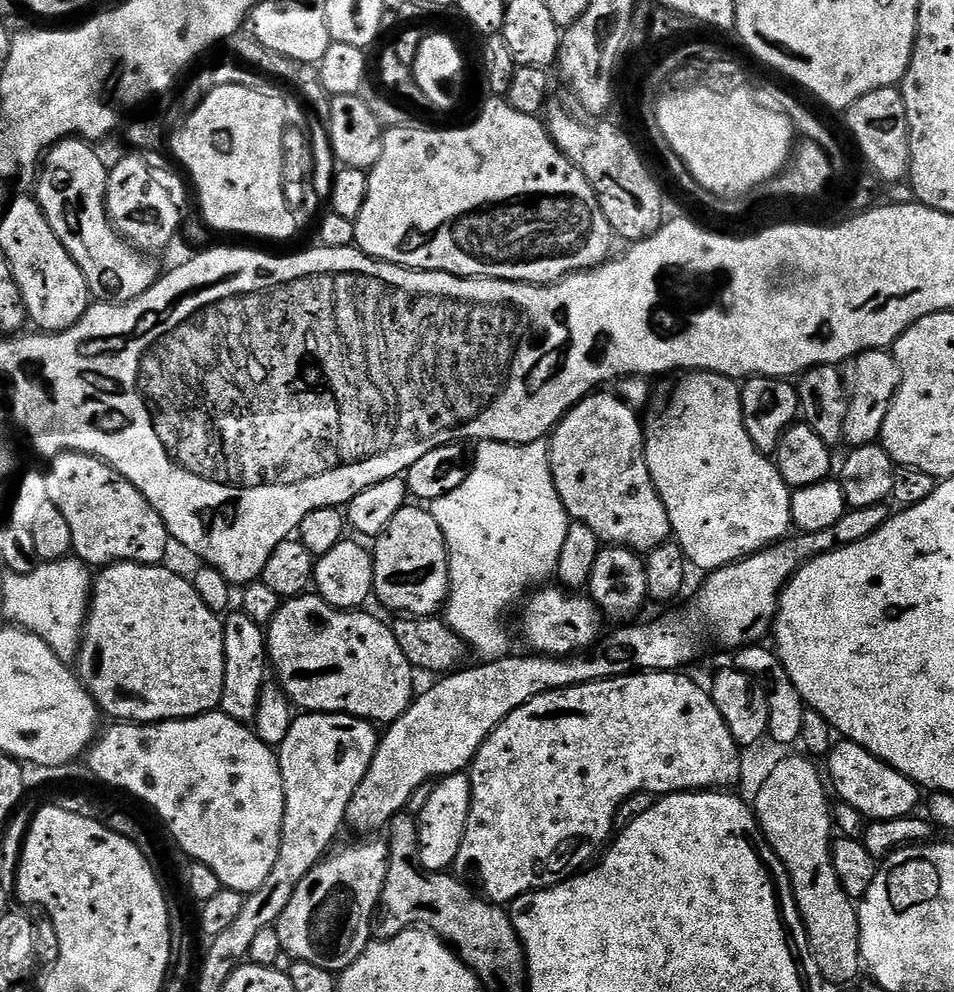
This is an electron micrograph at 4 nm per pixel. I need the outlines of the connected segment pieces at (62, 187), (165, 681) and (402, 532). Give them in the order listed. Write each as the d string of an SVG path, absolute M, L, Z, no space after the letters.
M83 138L57 140L43 153L34 199L44 211L46 222L50 222L50 230L58 234L58 242L66 246L78 270L82 270L89 293L100 302L133 300L154 286L162 268L113 228L106 203L110 168L92 148Z
M121 562L118 564L110 564L101 567L94 576L92 594L88 605L88 619L84 622L84 630L80 637L80 650L76 654L74 668L80 677L81 684L84 685L84 689L86 689L86 691L94 698L96 707L100 709L101 713L103 713L105 717L113 716L111 719L116 722L127 722L129 724L159 724L162 720L188 720L192 716L201 716L203 712L211 712L219 709L220 707L220 699L222 698L222 678L224 677L224 671L226 670L226 658L224 657L223 619L221 619L217 613L212 612L210 610L210 606L206 606L206 602L202 602L202 598L198 598L198 590L194 590L191 579L189 579L187 575L179 576L178 573L171 572L170 569L164 567L165 566L161 566L160 564L133 564L131 562Z
M405 506L390 518L390 526L375 541L376 548L372 552L374 566L375 599L381 600L392 614L407 614L410 616L436 616L448 602L448 547L444 541L442 530L438 530L438 522L434 522L431 511L424 506L412 508Z

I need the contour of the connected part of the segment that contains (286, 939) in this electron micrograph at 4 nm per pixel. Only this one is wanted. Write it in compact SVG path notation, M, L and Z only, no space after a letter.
M360 838L357 844L337 847L331 855L316 864L314 870L302 878L302 882L298 882L294 898L290 898L286 910L282 910L274 925L285 957L310 962L313 966L322 966L322 970L339 974L368 949L374 936L374 917L380 907L380 895L388 873L387 839L376 839L380 838Z

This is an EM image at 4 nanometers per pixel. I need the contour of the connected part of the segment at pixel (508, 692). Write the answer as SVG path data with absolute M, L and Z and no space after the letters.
M887 503L875 504L874 506L862 506L861 508L849 508L845 512L842 518L838 518L838 522L834 522L834 526L830 526L830 530L818 530L817 532L805 532L803 534L792 534L787 538L775 543L769 544L767 548L764 548L760 552L755 552L753 556L747 556L744 560L736 560L732 564L728 564L725 568L720 568L717 572L707 573L703 577L704 585L696 592L696 608L692 608L688 612L688 620L684 616L664 616L661 620L656 620L653 624L636 624L633 628L626 628L630 626L620 626L617 632L612 632L603 637L599 642L592 645L591 648L582 651L575 652L572 656L542 656L539 654L527 654L528 656L519 656L519 654L513 654L502 658L501 660L490 660L487 662L477 663L477 668L465 667L463 670L457 670L451 674L445 675L437 682L433 688L428 688L424 693L417 695L413 699L412 705L401 714L394 723L387 725L386 731L380 736L380 745L376 747L376 753L374 758L370 762L370 770L366 770L366 778L362 778L362 782L358 786L358 790L354 790L354 794L350 798L350 806L348 807L348 818L346 821L347 827L353 828L354 831L360 832L356 834L376 834L379 830L387 829L388 825L392 823L392 819L395 816L401 815L407 809L408 799L418 790L418 786L422 786L423 783L428 781L439 781L446 776L454 776L463 773L465 769L471 765L475 760L478 750L484 745L484 741L488 739L488 735L491 734L501 724L503 720L507 718L514 710L518 710L526 702L530 702L534 698L538 698L542 694L547 692L553 692L554 690L562 690L563 688L573 688L579 684L588 684L591 680L613 680L615 676L630 676L634 672L674 672L677 670L687 669L687 664L695 658L700 652L700 640L696 635L699 634L700 628L705 628L718 643L724 648L729 650L735 650L737 648L747 648L749 644L760 644L763 641L763 636L773 631L774 621L776 619L776 605L780 602L780 592L787 584L788 580L795 574L796 571L807 561L812 560L815 556L821 556L824 552L832 552L836 548L842 548L846 544L853 544L854 542L862 542L862 538L870 538L870 534L874 534L888 521L890 515L890 508Z

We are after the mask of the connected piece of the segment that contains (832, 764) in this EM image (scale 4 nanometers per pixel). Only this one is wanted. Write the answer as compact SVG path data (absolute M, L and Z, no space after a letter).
M841 739L833 743L832 751L826 757L826 763L828 763L826 776L830 781L831 791L835 795L836 792L840 795L839 803L854 806L854 810L858 810L858 814L862 814L865 821L902 818L915 813L916 803L922 795L917 784L891 768L885 760L879 760L874 754L858 746L853 740Z

